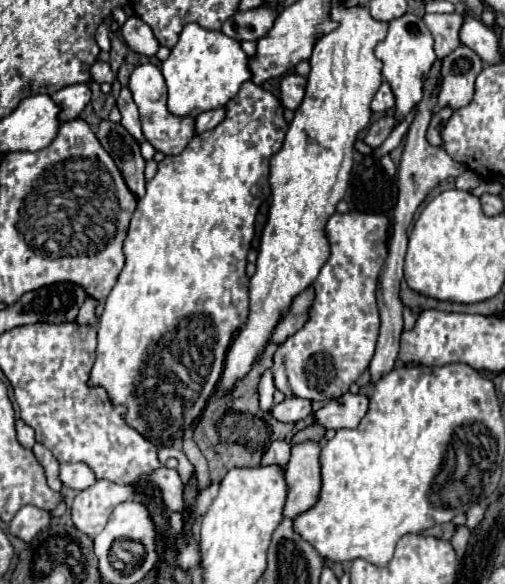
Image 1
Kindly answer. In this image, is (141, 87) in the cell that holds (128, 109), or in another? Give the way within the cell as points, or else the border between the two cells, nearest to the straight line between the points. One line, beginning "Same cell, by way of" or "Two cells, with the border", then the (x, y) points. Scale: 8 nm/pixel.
Two cells, with the border (128, 86), (131, 89), (133, 100), (135, 101), (135, 104), (137, 105), (139, 111), (140, 123), (145, 142)

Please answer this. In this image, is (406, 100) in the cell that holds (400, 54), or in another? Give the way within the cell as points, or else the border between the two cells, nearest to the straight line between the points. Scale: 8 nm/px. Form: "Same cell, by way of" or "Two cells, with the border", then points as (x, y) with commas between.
Same cell, by way of (406, 80)

